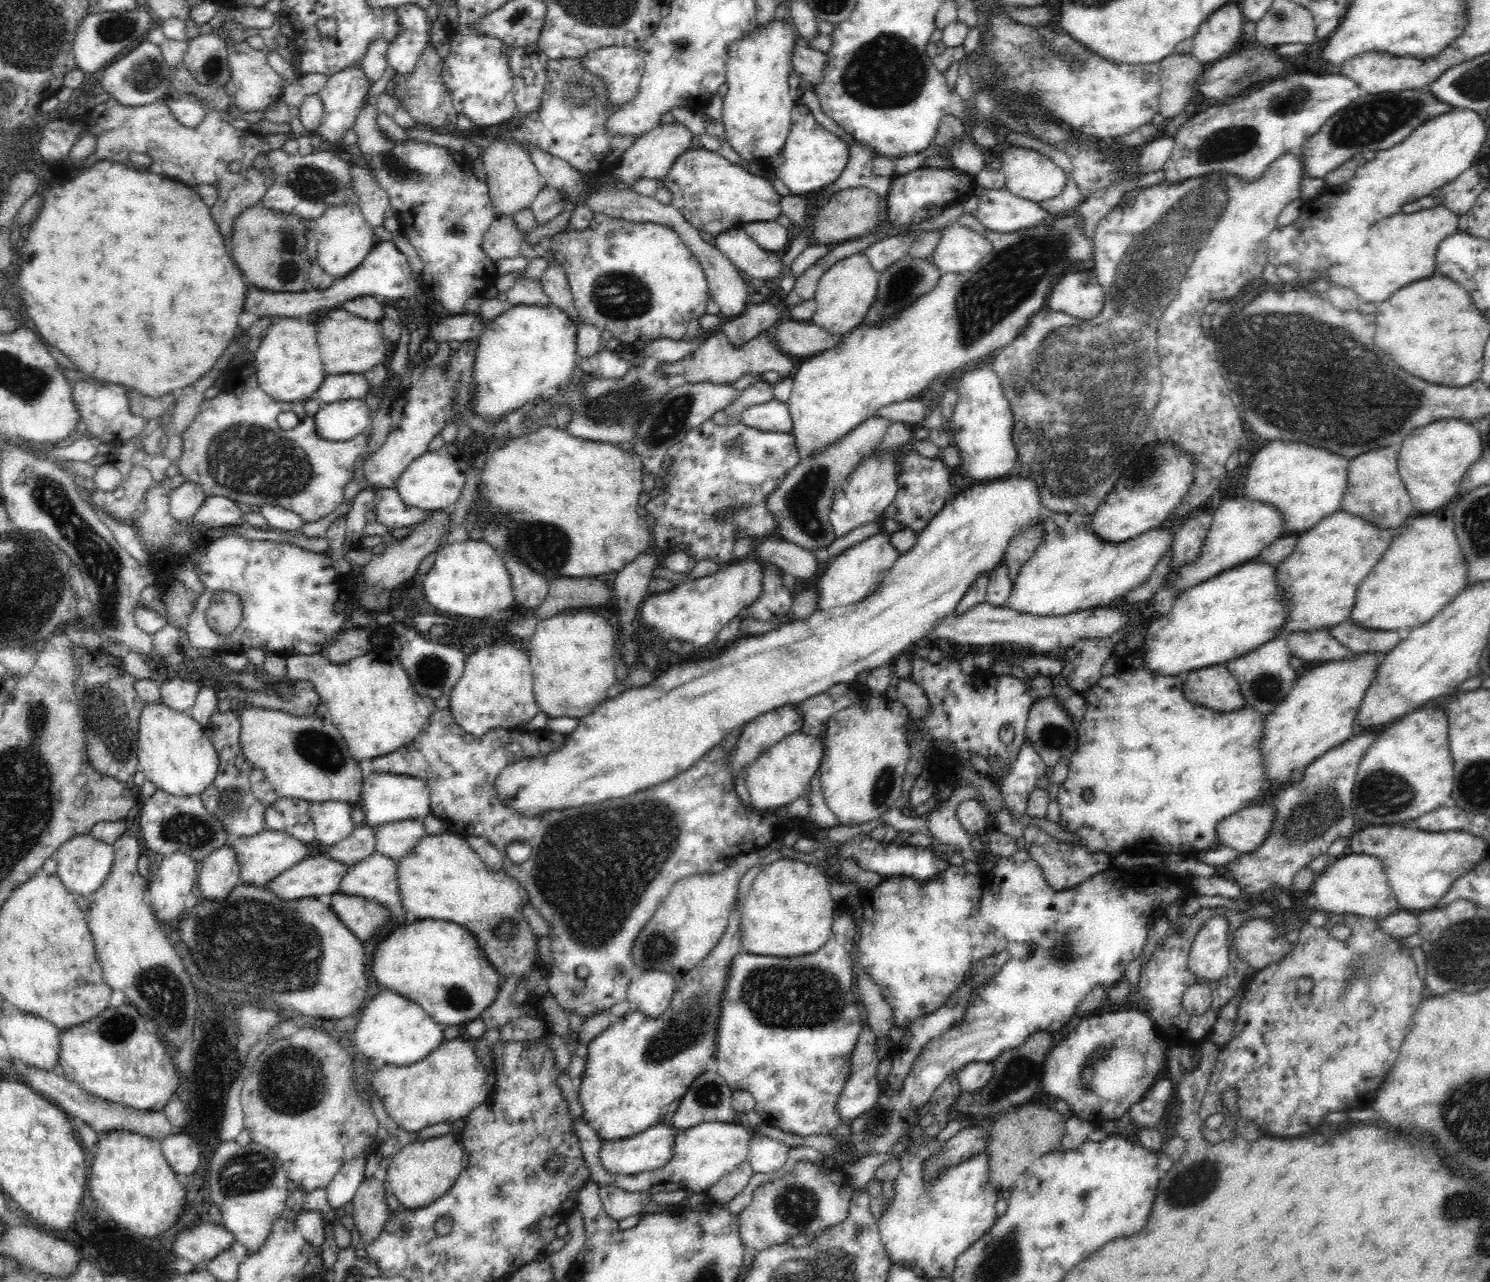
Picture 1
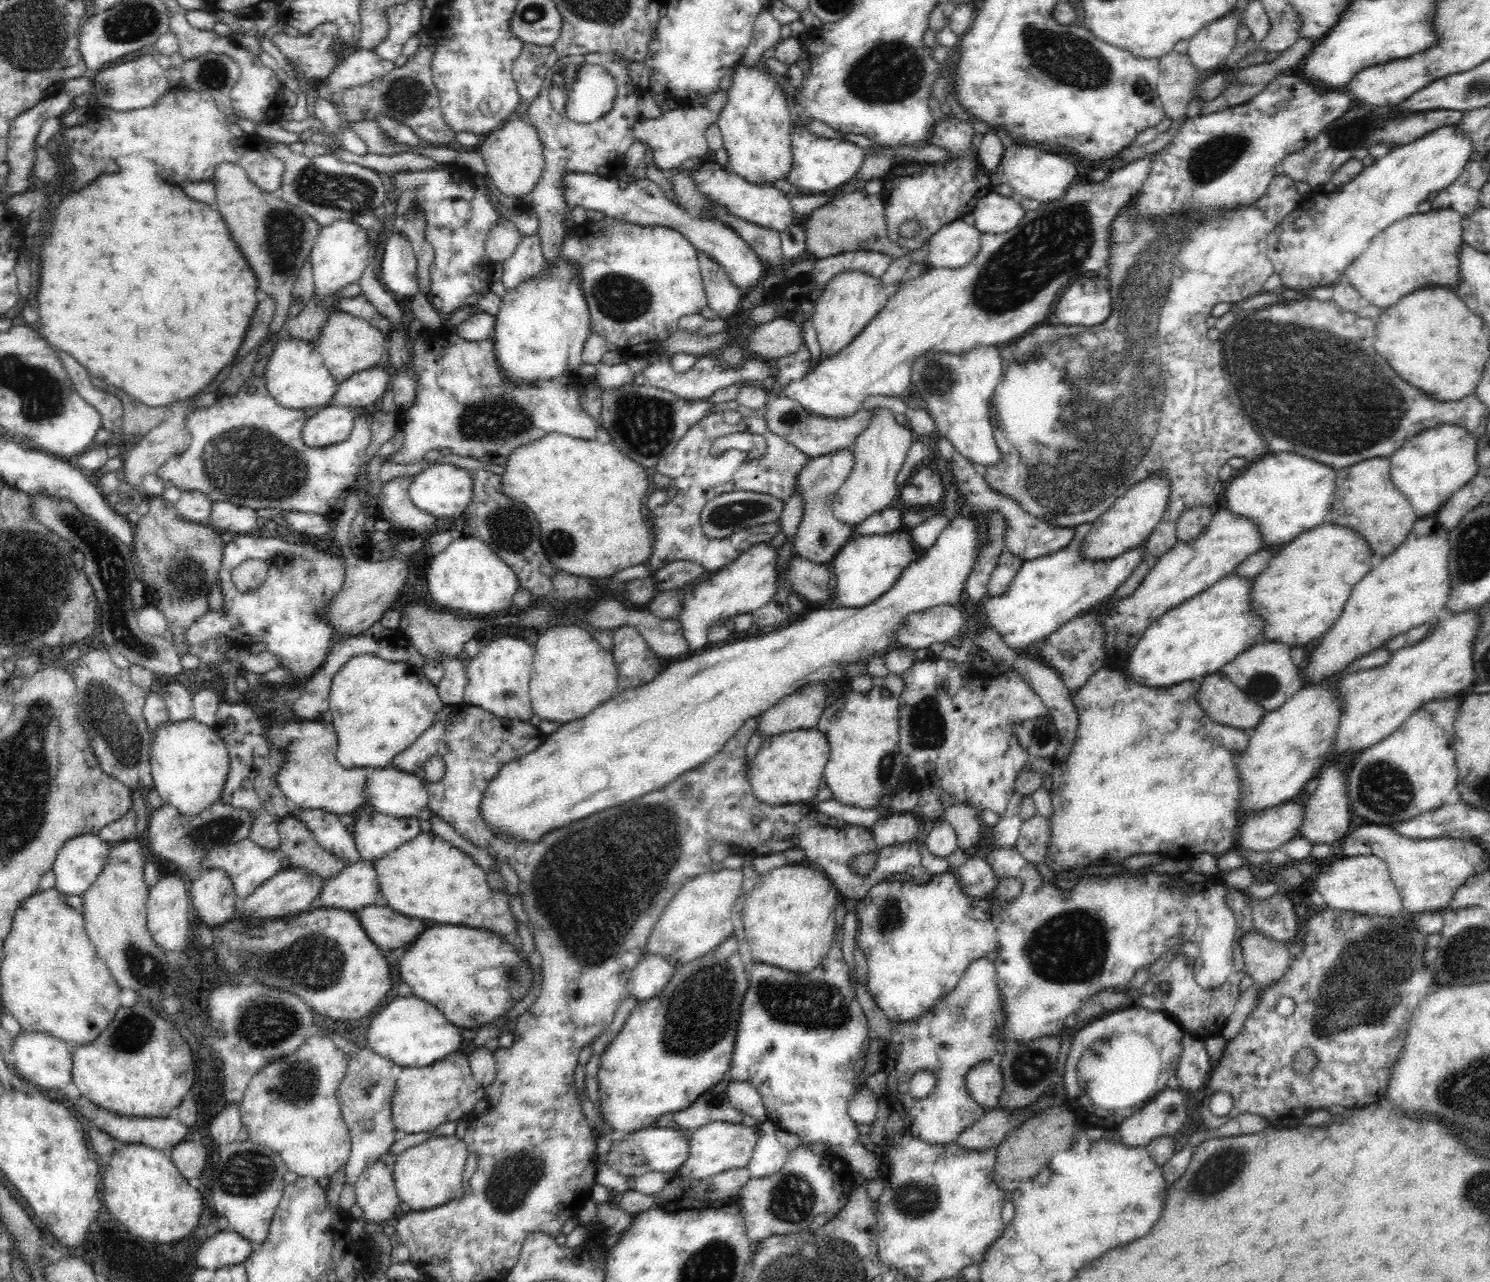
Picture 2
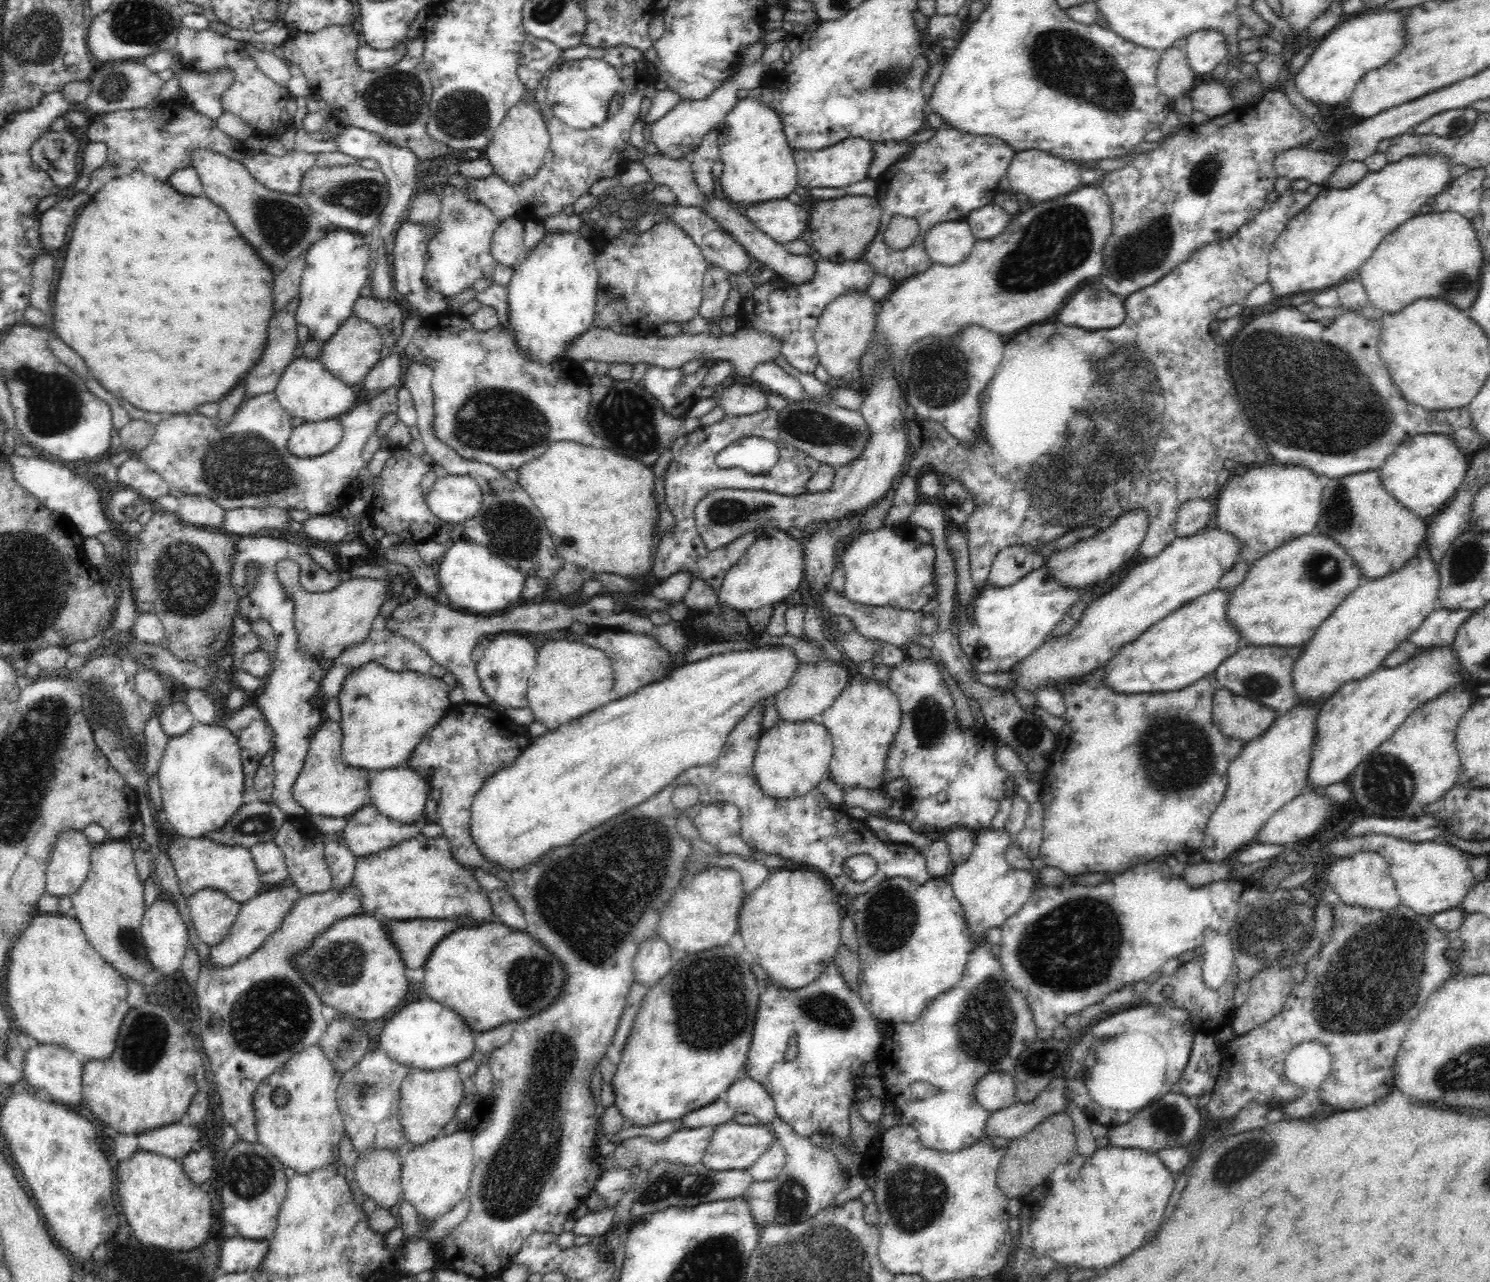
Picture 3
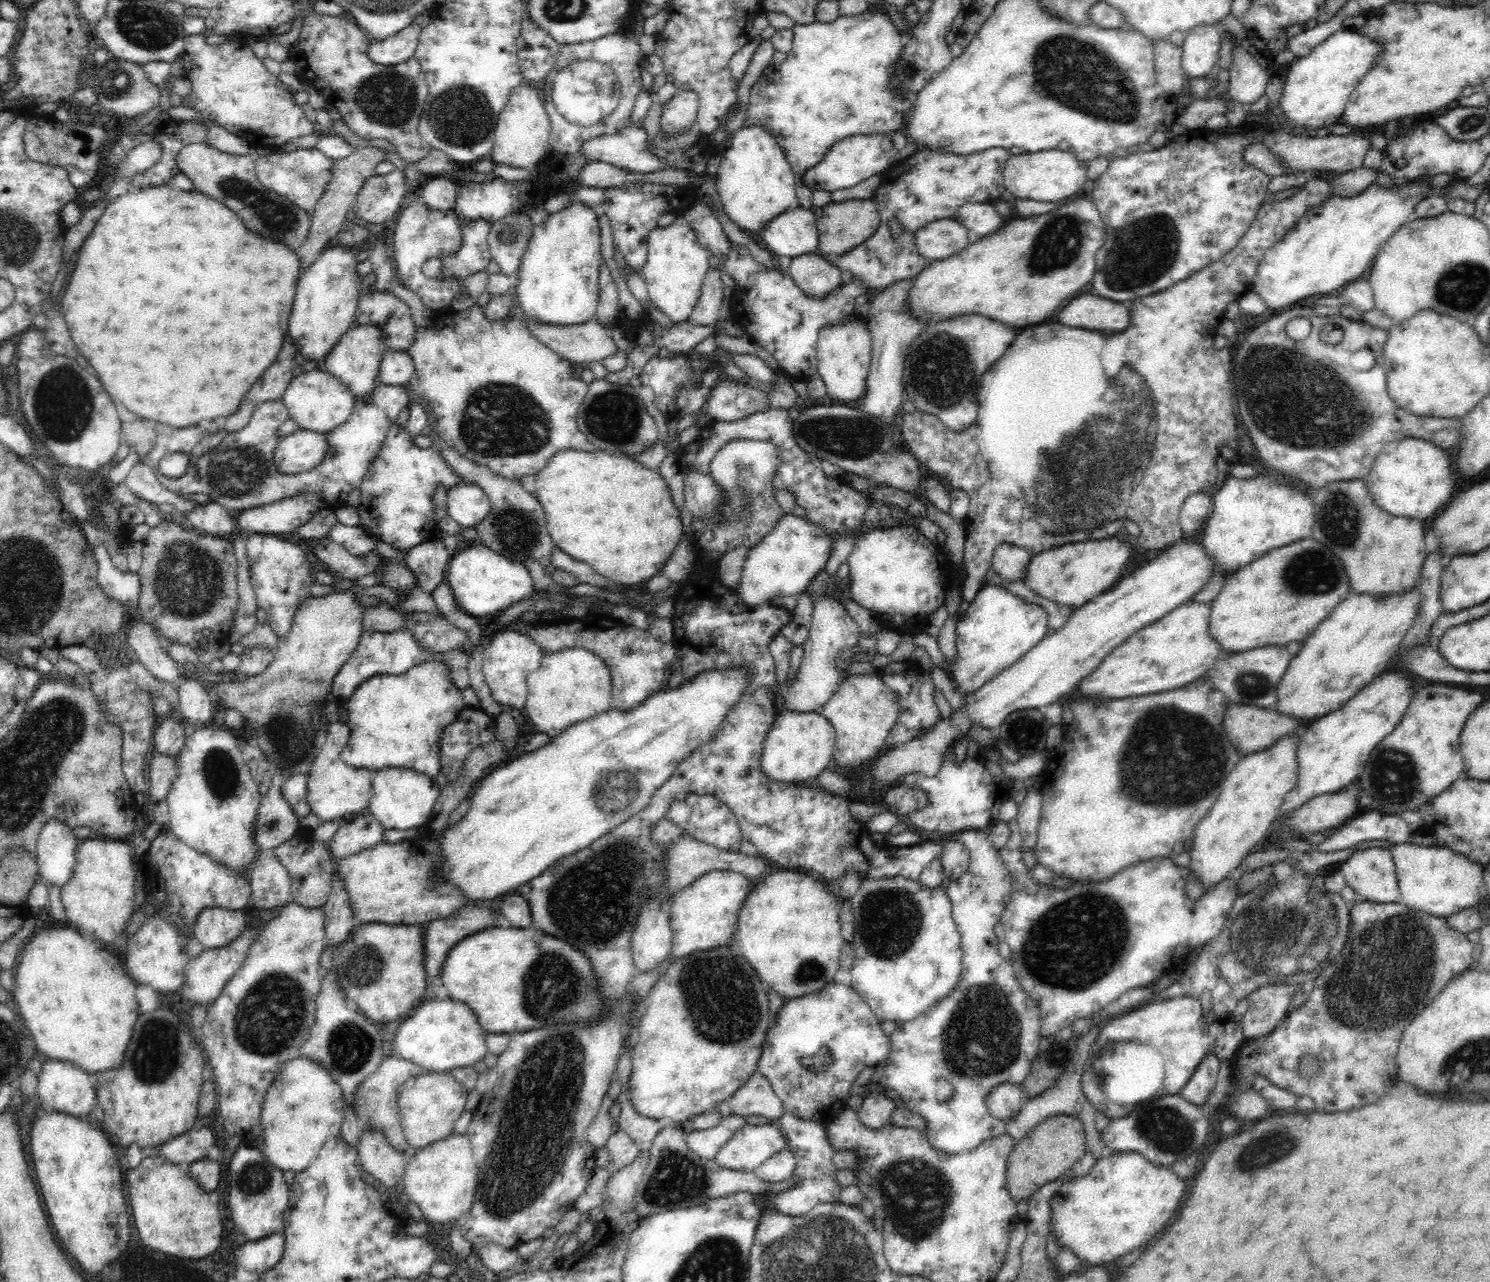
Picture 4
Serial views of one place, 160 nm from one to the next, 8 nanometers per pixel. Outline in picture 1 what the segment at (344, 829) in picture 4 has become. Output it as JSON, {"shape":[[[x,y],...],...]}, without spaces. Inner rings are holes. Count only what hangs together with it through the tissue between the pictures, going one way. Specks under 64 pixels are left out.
{"shape":[[[406,819],[374,827],[376,852],[396,861],[403,859],[426,836],[423,819]]]}

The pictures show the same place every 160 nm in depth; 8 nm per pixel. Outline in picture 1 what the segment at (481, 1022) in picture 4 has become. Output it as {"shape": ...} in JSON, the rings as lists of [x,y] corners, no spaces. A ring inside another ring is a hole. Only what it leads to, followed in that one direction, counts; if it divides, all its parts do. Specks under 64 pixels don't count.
{"shape":[[[432,918],[416,920],[420,920],[420,930],[410,928],[412,922],[407,921],[378,939],[373,951],[370,978],[376,980],[378,986],[396,991],[407,1000],[418,1004],[437,1024],[459,1026],[464,1021],[468,1023],[477,1019],[482,1011],[495,1002],[499,992],[500,977],[496,969],[484,957],[484,951],[480,951],[472,933],[460,924]]]}

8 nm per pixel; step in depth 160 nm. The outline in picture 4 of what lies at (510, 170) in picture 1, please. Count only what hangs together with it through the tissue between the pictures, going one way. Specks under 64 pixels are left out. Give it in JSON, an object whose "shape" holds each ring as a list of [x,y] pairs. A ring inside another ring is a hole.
{"shape":[[[524,82],[515,89],[496,122],[495,141],[489,156],[494,164],[520,169],[534,168],[548,152],[550,119],[545,112],[543,101],[529,82]]]}

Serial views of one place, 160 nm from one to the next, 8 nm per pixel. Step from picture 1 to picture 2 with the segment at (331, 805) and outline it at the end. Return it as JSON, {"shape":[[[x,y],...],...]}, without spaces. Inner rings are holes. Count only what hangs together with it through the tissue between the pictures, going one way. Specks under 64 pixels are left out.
{"shape":[[[312,808],[298,811],[297,818],[310,829],[324,850],[345,858],[348,865],[362,859],[356,848],[351,827],[342,824],[338,814]]]}

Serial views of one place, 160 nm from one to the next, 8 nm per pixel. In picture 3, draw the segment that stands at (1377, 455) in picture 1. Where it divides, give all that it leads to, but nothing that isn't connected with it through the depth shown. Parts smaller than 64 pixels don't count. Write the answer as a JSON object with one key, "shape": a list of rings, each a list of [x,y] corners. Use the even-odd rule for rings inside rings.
{"shape":[[[1379,469],[1342,476],[1338,480],[1322,478],[1322,512],[1315,534],[1336,540],[1358,565],[1362,578],[1380,579],[1402,568],[1427,537],[1427,520],[1400,504],[1385,491]]]}

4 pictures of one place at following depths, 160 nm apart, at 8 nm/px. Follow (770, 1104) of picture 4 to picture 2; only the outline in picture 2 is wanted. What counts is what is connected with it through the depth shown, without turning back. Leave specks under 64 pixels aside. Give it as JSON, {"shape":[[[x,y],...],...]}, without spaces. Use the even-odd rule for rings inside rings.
{"shape":[[[728,1080],[728,1094],[730,1102],[734,1108],[737,1108],[743,1115],[754,1116],[758,1123],[764,1123],[766,1118],[766,1109],[762,1103],[762,1097],[752,1087],[750,1083],[744,1081]]]}

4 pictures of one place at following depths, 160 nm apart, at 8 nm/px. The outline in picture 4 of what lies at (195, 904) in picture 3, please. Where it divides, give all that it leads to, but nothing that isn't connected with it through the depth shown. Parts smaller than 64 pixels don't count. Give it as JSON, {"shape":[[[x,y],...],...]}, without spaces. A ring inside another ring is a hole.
{"shape":[[[219,906],[198,911],[193,924],[195,936],[205,949],[218,948],[236,938],[246,924],[246,914]]]}

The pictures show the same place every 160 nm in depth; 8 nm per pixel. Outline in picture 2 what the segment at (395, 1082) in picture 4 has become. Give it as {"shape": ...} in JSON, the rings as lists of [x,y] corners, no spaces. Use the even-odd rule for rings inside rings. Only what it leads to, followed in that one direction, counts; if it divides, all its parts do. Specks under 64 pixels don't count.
{"shape":[[[368,1046],[361,1047],[361,1050],[348,1060],[347,1072],[337,1090],[337,1099],[340,1103],[341,1112],[348,1129],[350,1129],[350,1137],[352,1137],[351,1153],[348,1162],[346,1162],[343,1168],[344,1185],[348,1184],[354,1187],[355,1182],[364,1172],[364,1169],[378,1161],[378,1156],[382,1156],[390,1148],[390,1145],[399,1139],[400,1133],[394,1127],[390,1108],[392,1096],[394,1096],[396,1078],[400,1076],[402,1068],[402,1065],[393,1064],[390,1060],[375,1054]]]}

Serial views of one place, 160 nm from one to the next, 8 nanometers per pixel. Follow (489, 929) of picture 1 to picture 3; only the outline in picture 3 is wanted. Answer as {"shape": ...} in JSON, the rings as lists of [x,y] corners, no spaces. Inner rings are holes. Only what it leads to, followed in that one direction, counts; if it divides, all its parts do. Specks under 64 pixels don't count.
{"shape":[[[420,833],[414,838],[403,840],[390,848],[365,857],[357,857],[356,870],[351,883],[360,891],[362,912],[378,915],[384,919],[434,918],[434,920],[454,920],[460,916],[468,916],[481,923],[498,922],[486,889],[476,881],[470,868],[466,868],[454,858],[449,840],[442,835],[432,838]]]}

